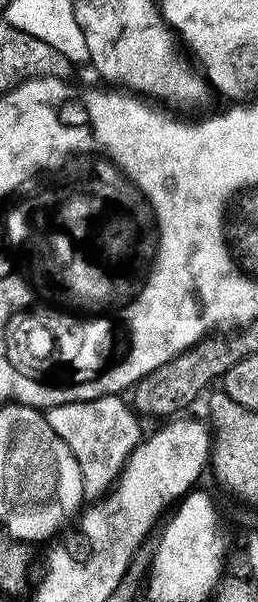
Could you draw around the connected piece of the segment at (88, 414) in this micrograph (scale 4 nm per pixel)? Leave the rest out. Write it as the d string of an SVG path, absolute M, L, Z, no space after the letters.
M104 394L101 398L86 402L68 402L48 407L44 411L47 424L71 448L83 476L83 488L88 499L96 500L109 493L117 477L125 467L125 461L135 447L143 441L142 419L128 401L116 394Z

